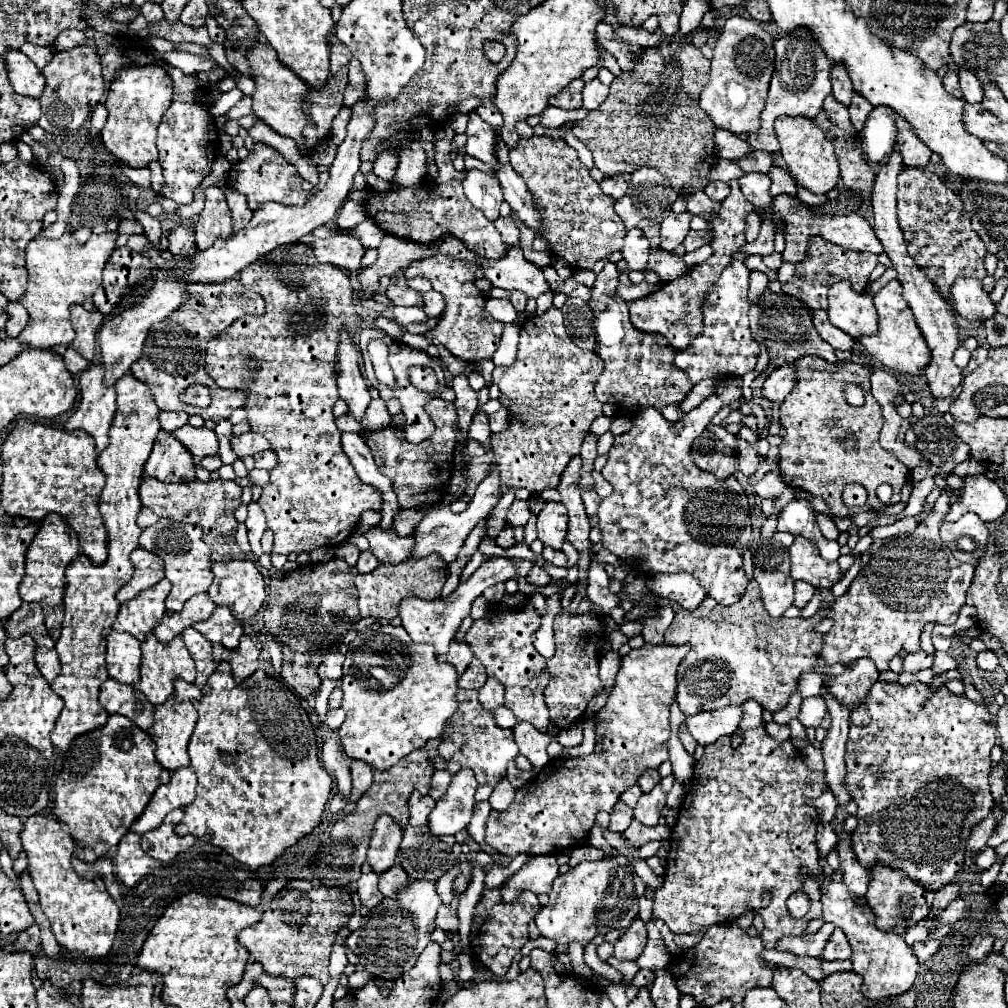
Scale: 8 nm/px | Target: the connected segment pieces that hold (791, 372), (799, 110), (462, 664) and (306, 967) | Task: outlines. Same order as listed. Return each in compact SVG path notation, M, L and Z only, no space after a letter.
M783 363L773 373L769 373L763 385L763 397L781 403L793 391L793 385L797 385L797 369L793 363Z
M797 27L791 33L785 33L783 37L777 37L775 43L775 71L769 87L769 97L765 103L765 109L761 113L761 129L757 133L747 135L747 143L753 149L777 153L779 151L779 141L773 131L773 121L779 115L789 115L789 117L807 117L813 119L821 105L823 99L831 93L831 67L833 61L825 55L813 33L805 27Z
M455 639L455 641L451 643L451 647L449 647L449 653L437 655L437 659L455 665L455 667L457 667L457 673L461 675L461 673L467 669L467 665L471 663L473 651L471 651L471 647L469 647L465 641L457 641L457 639Z
M293 879L275 895L271 907L263 913L263 919L239 933L239 943L251 953L255 961L263 965L269 975L291 979L309 975L325 985L329 977L327 967L331 945L349 911L351 897L343 889L325 887L315 879Z

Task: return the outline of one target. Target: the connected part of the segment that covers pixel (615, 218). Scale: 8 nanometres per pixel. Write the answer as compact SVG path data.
M533 135L529 139L519 139L517 147L509 149L511 167L523 177L527 189L533 193L535 205L541 211L541 219L545 223L543 235L549 239L549 247L557 257L563 257L573 269L591 269L595 261L607 257L613 251L623 247L623 237L627 233L621 217L613 209L613 199L609 199L603 191L599 191L599 183L589 175L589 169L579 161L577 151L569 147L563 139L539 137Z

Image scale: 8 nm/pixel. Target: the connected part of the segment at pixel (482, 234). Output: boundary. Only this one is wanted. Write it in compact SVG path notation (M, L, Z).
M449 123L445 127L435 129L435 163L439 167L435 187L423 183L419 189L391 189L385 195L373 193L371 199L365 203L365 209L385 233L407 237L417 243L431 243L433 239L439 239L441 235L449 233L465 241L465 245L477 255L499 259L509 247L505 247L505 243L501 241L501 235L495 231L495 225L483 215L483 211L473 207L473 203L463 193L463 173L453 167L453 161L449 157L453 135L455 133Z

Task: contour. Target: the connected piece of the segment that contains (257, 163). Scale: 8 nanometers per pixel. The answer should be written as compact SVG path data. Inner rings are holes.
M255 143L255 149L249 153L247 159L235 163L229 171L229 185L247 197L247 203L253 211L263 207L267 201L283 203L283 205L303 205L309 201L309 193L301 187L301 175L297 173L295 165L283 159L281 153L271 149L265 143Z

